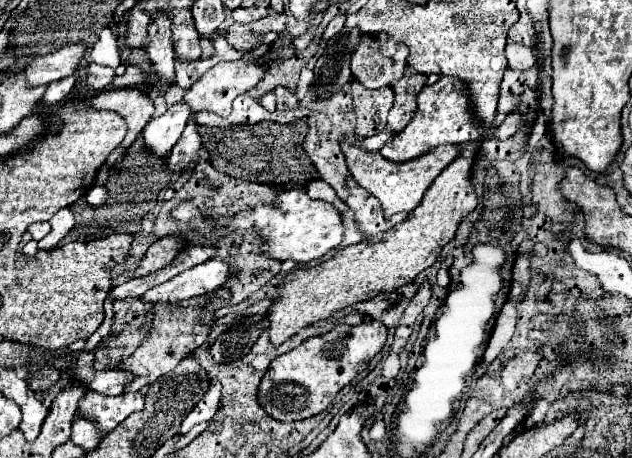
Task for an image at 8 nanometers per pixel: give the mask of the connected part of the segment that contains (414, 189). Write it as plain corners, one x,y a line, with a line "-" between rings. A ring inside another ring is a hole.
342,144
342,152
346,156
346,164
348,164
348,170
352,172
354,180
380,200
386,216
392,216
396,212
410,214
420,204
424,192
438,178
438,174
452,160
456,160
460,156
458,146
438,146
418,158
412,158
406,162
390,162
390,160
382,158
380,154
368,154
368,152
354,148
354,146
348,146
348,144

